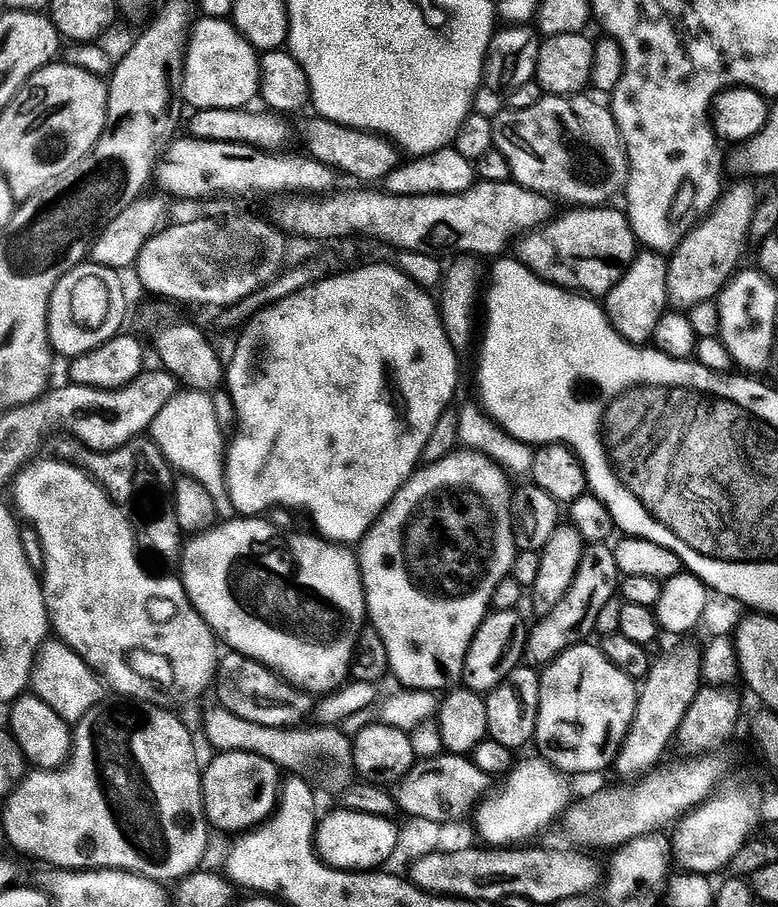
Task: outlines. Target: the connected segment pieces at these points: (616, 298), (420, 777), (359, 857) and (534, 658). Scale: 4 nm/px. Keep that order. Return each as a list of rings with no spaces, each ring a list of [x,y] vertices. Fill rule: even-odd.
[[[644,250],[614,287],[606,294],[606,311],[612,329],[633,346],[651,341],[658,322],[664,317],[668,304],[668,260],[661,253]]]
[[[441,754],[415,764],[395,785],[394,795],[397,807],[401,813],[405,812],[405,817],[450,823],[463,821],[467,812],[471,813],[489,795],[488,784],[490,777],[482,774],[468,756]]]
[[[339,810],[332,812],[328,817],[319,821],[314,835],[315,850],[321,861],[329,868],[345,872],[362,872],[379,869],[390,858],[394,850],[397,825],[387,816],[362,814]]]
[[[589,543],[584,549],[582,562],[578,566],[578,574],[574,578],[566,598],[562,598],[562,602],[558,602],[558,606],[554,606],[554,610],[539,617],[535,621],[536,625],[531,625],[526,645],[527,663],[532,666],[547,666],[558,659],[567,648],[585,643],[595,633],[598,614],[606,607],[606,602],[617,599],[621,579],[622,574],[618,570],[615,551],[607,543]]]

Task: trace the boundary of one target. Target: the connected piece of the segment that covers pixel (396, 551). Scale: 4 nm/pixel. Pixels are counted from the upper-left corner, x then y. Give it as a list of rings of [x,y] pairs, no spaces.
[[[430,463],[428,466],[432,472],[427,472],[425,467],[421,467],[413,472],[412,477],[396,491],[396,497],[385,506],[380,517],[372,523],[371,528],[360,541],[358,559],[360,561],[360,573],[364,579],[364,597],[368,603],[367,619],[370,621],[371,627],[372,624],[376,627],[376,632],[380,635],[377,636],[379,643],[386,646],[391,675],[393,677],[396,675],[405,684],[405,689],[440,694],[461,683],[466,654],[470,650],[470,642],[482,626],[482,622],[490,614],[494,590],[498,590],[500,583],[507,576],[512,575],[512,567],[516,561],[518,549],[514,526],[512,525],[514,488],[510,480],[472,480],[472,476],[468,476],[468,480],[460,480],[460,476],[456,476],[456,468],[433,468]]]

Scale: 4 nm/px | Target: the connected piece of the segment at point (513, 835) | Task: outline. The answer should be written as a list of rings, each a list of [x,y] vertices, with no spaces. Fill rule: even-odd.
[[[535,758],[525,764],[517,763],[506,777],[504,790],[494,799],[487,799],[475,813],[478,836],[488,846],[520,846],[530,836],[551,822],[552,818],[569,807],[568,792],[564,789],[565,777],[547,760]]]

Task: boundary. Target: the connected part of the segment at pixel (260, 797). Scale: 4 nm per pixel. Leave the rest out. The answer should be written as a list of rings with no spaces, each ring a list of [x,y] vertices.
[[[224,750],[216,755],[220,756],[207,761],[200,777],[204,816],[215,831],[247,833],[275,813],[282,795],[282,772],[256,753]]]

